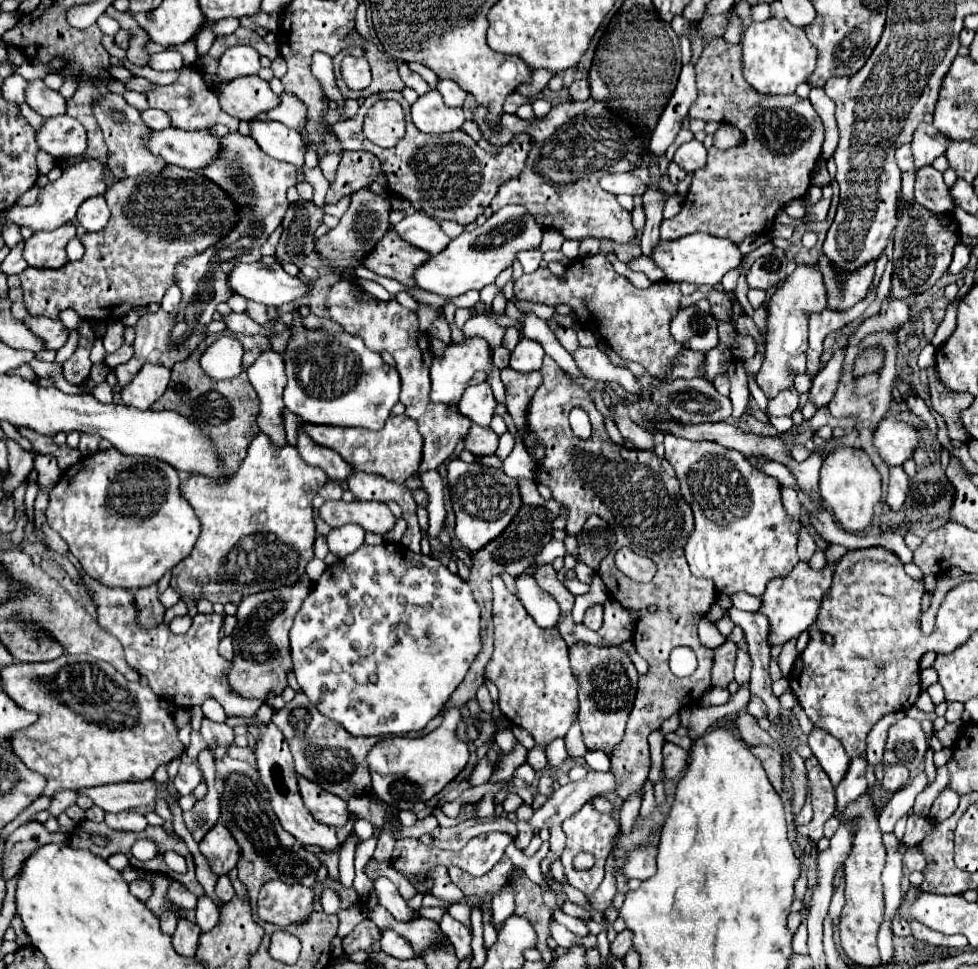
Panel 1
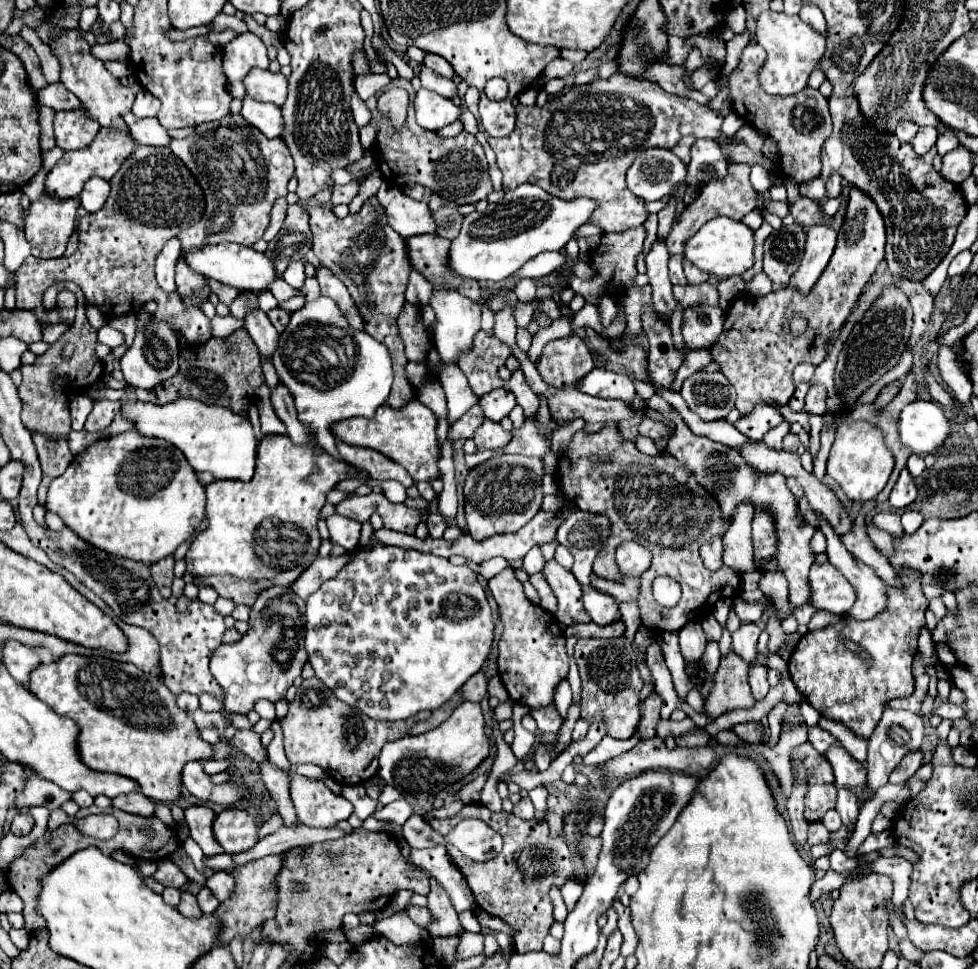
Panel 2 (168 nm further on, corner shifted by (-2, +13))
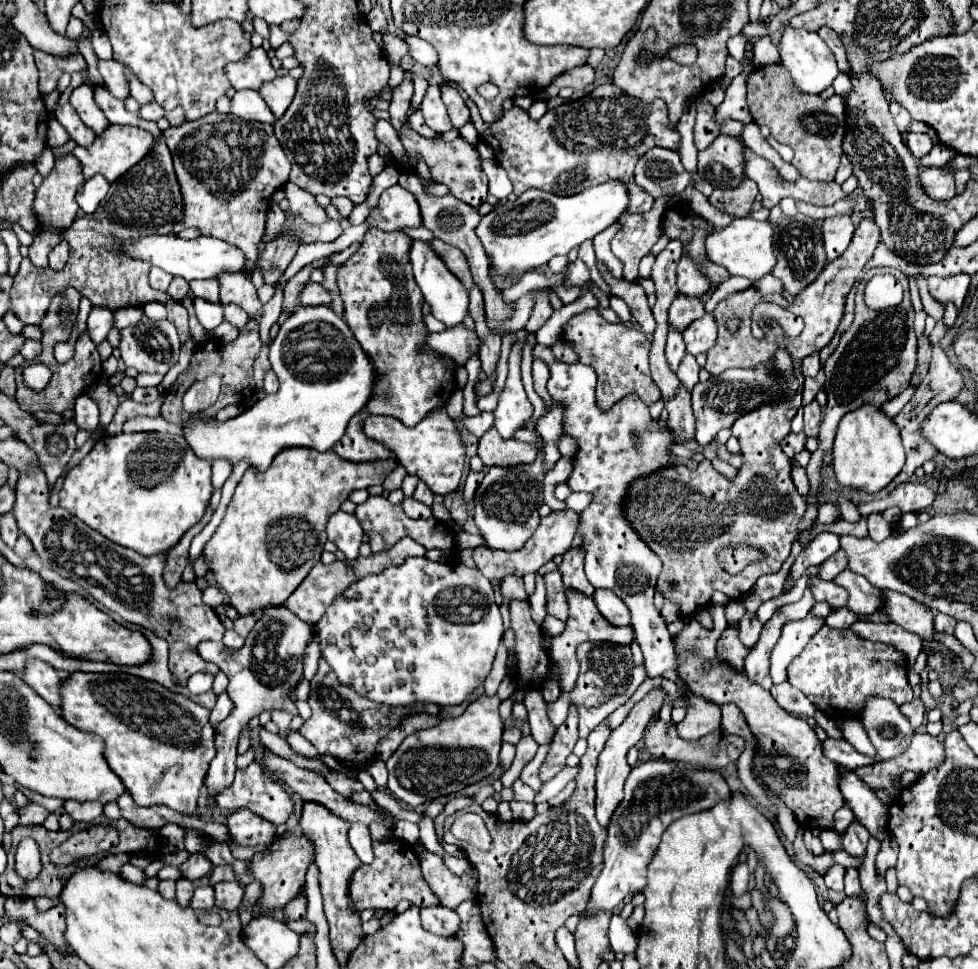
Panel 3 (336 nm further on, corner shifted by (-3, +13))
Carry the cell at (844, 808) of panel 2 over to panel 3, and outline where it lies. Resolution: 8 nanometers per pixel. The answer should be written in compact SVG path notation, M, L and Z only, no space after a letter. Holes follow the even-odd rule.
M857 819L843 833L843 849L855 857L865 855L867 841L869 841L869 831L863 825L857 825Z

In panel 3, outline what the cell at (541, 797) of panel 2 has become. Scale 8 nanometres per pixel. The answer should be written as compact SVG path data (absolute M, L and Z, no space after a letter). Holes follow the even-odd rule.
M549 745L539 747L537 755L533 757L533 761L531 761L531 763L527 763L527 765L523 767L521 775L519 775L519 779L521 779L523 783L527 783L535 793L537 793L537 791L541 789L541 785L543 785L543 781L539 779L539 767L541 767L541 763L543 763L545 755L547 755L547 749L549 749Z

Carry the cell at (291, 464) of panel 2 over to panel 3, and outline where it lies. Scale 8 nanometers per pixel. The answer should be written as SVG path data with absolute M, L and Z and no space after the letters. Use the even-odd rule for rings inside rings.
M283 449L265 473L255 473L253 469L247 469L235 489L231 503L227 505L221 525L203 549L205 563L209 565L215 581L227 593L229 605L235 607L241 615L249 615L255 609L285 603L311 571L311 567L319 563L323 543L327 541L327 519L335 511L339 511L339 505L349 497L351 491L381 485L389 471L393 471L393 467L393 463L385 461L349 463L337 457L335 451L321 453L315 449Z

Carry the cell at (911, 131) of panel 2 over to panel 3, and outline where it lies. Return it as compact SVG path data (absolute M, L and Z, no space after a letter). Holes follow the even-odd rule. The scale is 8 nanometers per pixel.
M891 101L891 115L893 115L899 131L901 133L909 133L909 121L911 121L909 111L905 107L901 107L897 101Z

